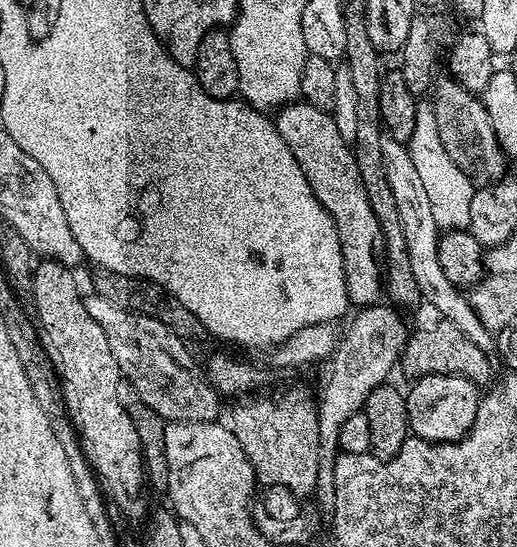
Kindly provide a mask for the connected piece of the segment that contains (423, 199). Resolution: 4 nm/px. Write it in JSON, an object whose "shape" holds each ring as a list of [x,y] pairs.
{"shape":[[[385,134],[382,141],[382,162],[390,189],[394,189],[394,205],[398,208],[398,218],[402,220],[402,233],[406,233],[406,253],[410,253],[410,269],[414,273],[414,281],[418,281],[423,302],[428,302],[440,314],[437,316],[441,320],[462,329],[462,333],[466,333],[466,337],[470,337],[470,341],[474,341],[478,349],[491,352],[494,347],[493,332],[482,325],[469,296],[452,284],[450,277],[446,277],[446,272],[442,269],[442,261],[438,261],[442,229],[434,221],[430,197],[426,194],[426,181],[422,181],[422,173],[418,173],[414,157],[410,157],[405,144],[394,141],[394,137]]]}

